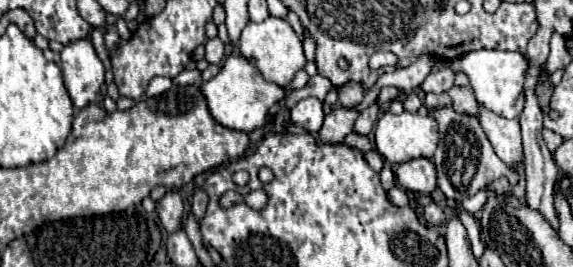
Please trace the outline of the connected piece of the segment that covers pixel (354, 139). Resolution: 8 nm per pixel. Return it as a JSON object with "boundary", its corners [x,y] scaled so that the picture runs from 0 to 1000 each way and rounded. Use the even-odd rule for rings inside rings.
{"boundary":[[[611,498],[611,506],[604,506],[600,543],[618,551],[618,558],[628,558],[632,573],[639,573],[639,566],[646,566],[646,558],[649,558],[649,543],[646,543],[642,513],[632,513],[632,506],[625,506],[625,498]]]}

